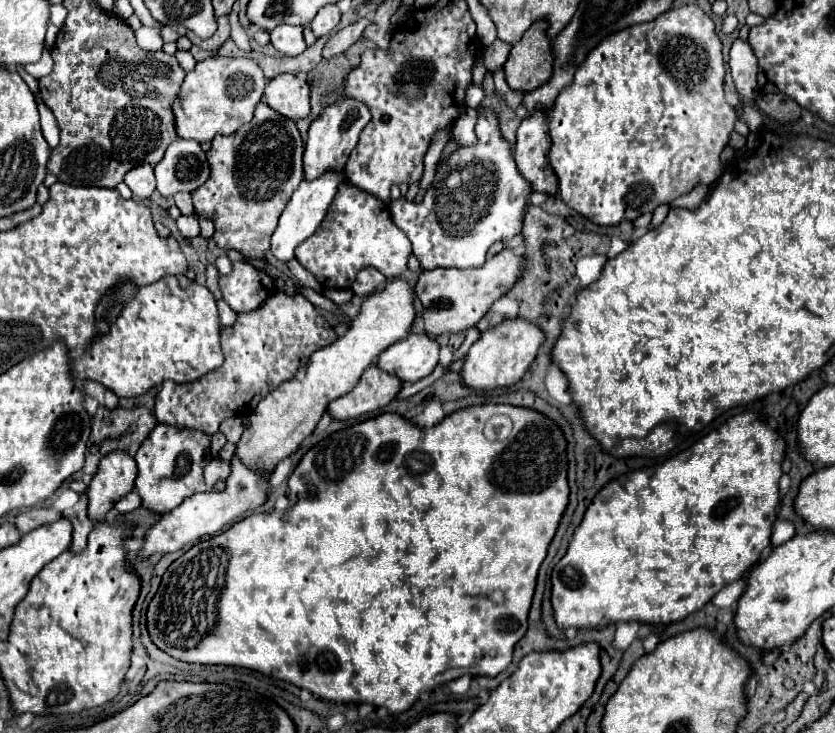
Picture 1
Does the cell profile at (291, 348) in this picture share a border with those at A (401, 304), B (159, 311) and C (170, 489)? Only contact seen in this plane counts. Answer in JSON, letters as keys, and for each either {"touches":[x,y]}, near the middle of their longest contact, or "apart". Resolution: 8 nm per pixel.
{"A":{"touches":[292,376]},"B":{"touches":[205,373]},"C":{"touches":[185,427]}}

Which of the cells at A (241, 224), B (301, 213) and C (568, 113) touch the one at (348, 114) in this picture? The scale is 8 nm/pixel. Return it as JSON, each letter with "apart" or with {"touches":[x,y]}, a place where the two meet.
{"A":{"touches":[302,161]},"B":{"touches":[323,173]},"C":"apart"}

